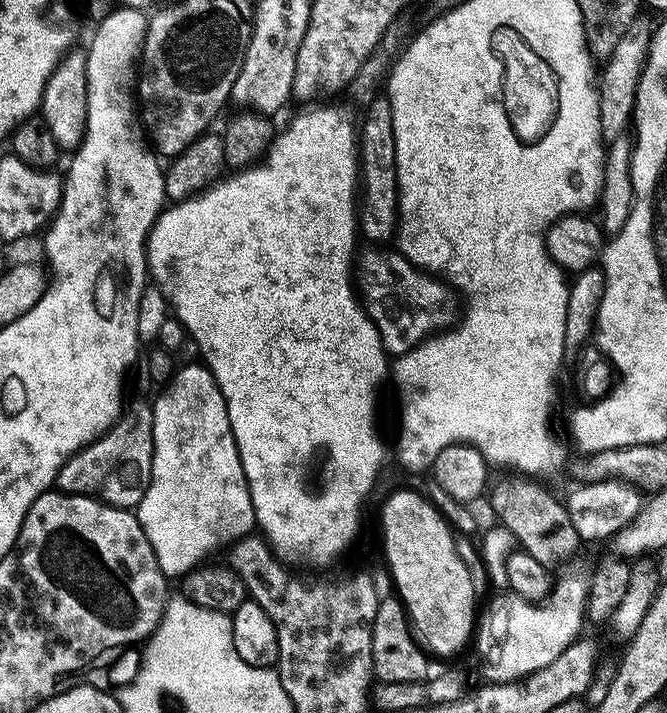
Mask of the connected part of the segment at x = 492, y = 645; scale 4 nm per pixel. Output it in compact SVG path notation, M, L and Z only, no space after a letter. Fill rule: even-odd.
M568 572L557 584L551 585L548 595L539 602L527 600L511 590L495 593L486 610L479 613L474 630L476 656L482 661L480 672L485 676L484 680L489 684L515 684L525 676L550 666L550 662L554 662L554 658L558 658L558 654L562 654L562 650L566 650L581 635L580 627L585 627L589 587L587 575L584 577L580 572Z

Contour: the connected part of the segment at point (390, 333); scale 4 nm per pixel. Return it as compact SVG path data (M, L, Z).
M382 250L368 251L372 252L365 256L363 253L358 260L358 276L364 279L362 303L380 331L385 352L393 357L405 356L425 340L451 329L461 319L462 300L451 284L417 268L399 251L392 250L389 255Z

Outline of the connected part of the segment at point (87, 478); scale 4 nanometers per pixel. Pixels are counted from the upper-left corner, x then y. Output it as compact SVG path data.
M136 400L125 407L120 413L120 419L103 432L93 444L81 448L60 468L56 476L55 487L61 492L68 492L72 496L91 496L101 504L110 504L114 508L135 509L142 502L146 494L146 486L150 486L150 470L152 469L152 455L154 454L154 414L149 401Z

